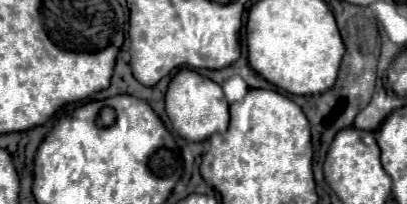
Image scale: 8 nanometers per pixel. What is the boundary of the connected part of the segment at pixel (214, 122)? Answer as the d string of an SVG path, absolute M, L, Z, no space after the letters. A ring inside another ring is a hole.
M183 69L173 77L165 95L165 109L175 131L187 141L205 141L213 133L225 133L229 127L229 103L221 85L189 69Z

